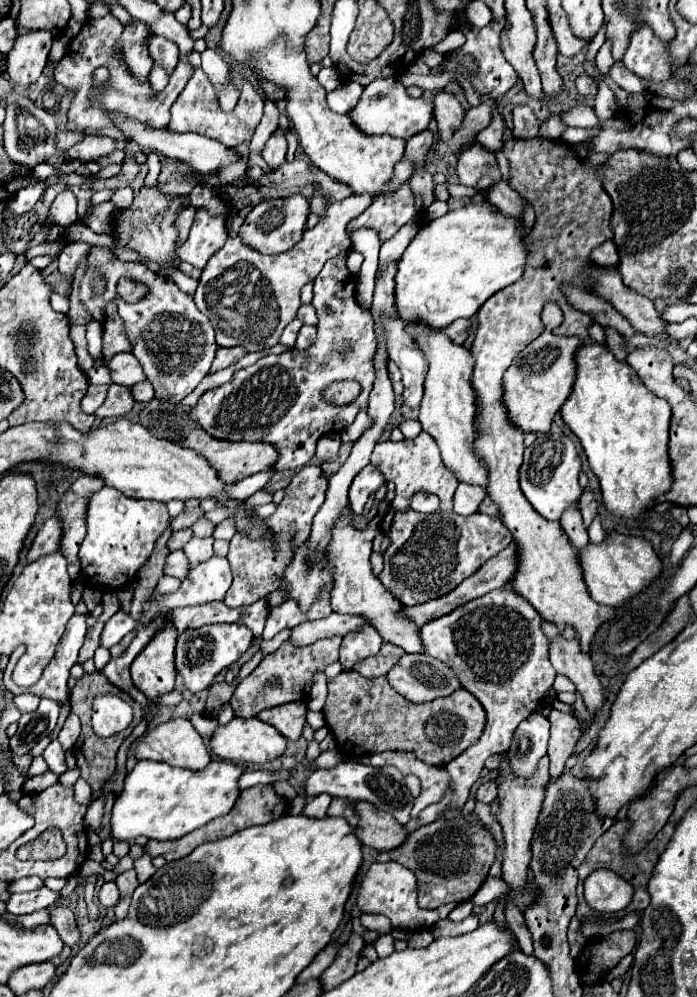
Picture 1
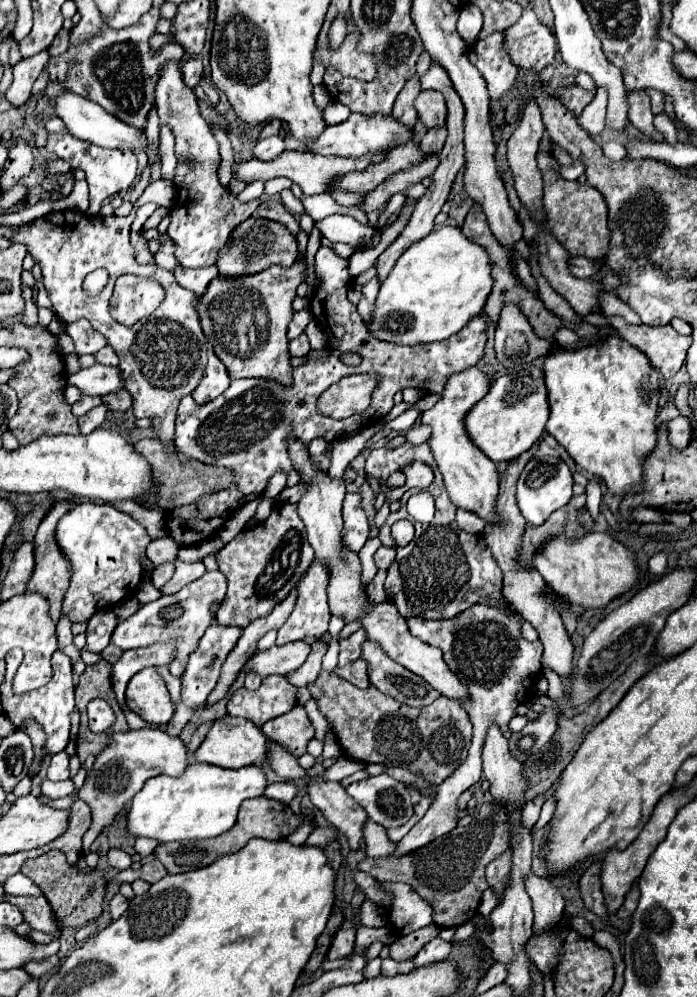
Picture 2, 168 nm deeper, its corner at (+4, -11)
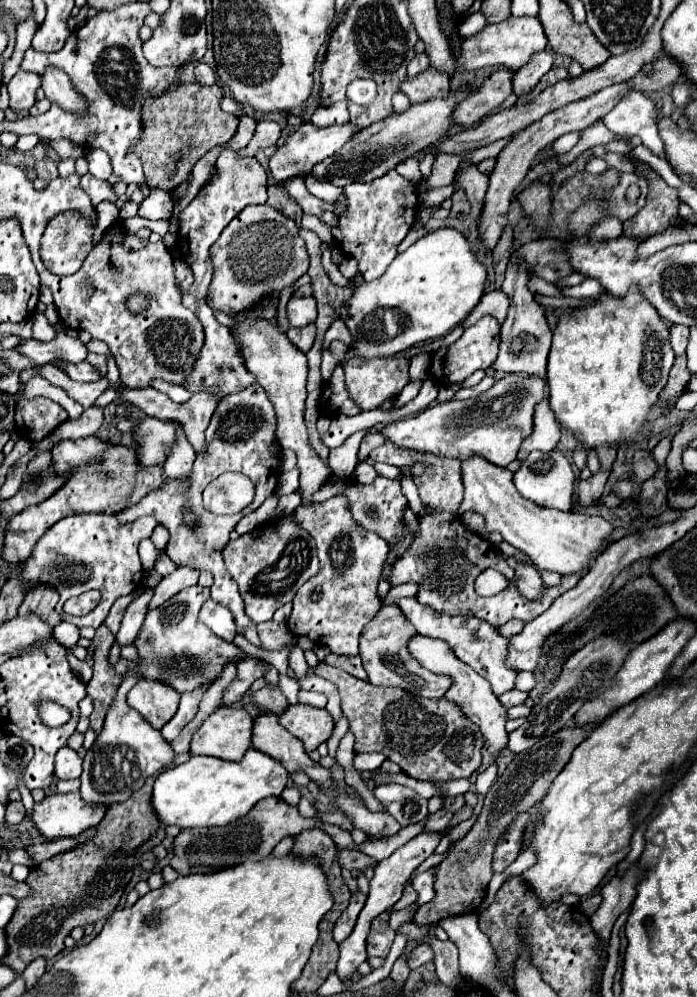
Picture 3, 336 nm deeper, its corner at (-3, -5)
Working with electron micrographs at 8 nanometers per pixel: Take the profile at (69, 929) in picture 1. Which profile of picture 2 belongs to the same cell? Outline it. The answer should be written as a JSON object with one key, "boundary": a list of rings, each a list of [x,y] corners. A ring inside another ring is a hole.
{"boundary":[[[6,896],[6,900],[22,908],[24,920],[34,930],[40,930],[46,934],[60,932],[60,922],[56,920],[54,910],[44,896],[38,896],[38,898],[34,898],[34,896]]]}

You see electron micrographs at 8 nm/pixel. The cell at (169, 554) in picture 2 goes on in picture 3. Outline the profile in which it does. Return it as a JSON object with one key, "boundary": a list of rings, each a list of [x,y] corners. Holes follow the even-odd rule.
{"boundary":[[[157,526],[157,528],[153,530],[151,540],[153,540],[153,544],[155,544],[155,548],[157,548],[157,550],[163,550],[163,548],[167,546],[167,540],[169,540],[167,528],[165,528],[165,526]]]}

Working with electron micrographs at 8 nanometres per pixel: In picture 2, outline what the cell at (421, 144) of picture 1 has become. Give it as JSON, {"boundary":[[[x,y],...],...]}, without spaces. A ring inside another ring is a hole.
{"boundary":[[[432,128],[432,130],[428,130],[428,132],[424,134],[424,138],[422,138],[422,142],[418,144],[418,148],[420,148],[422,152],[428,152],[428,154],[440,152],[442,146],[444,146],[444,140],[446,140],[446,128]]]}

